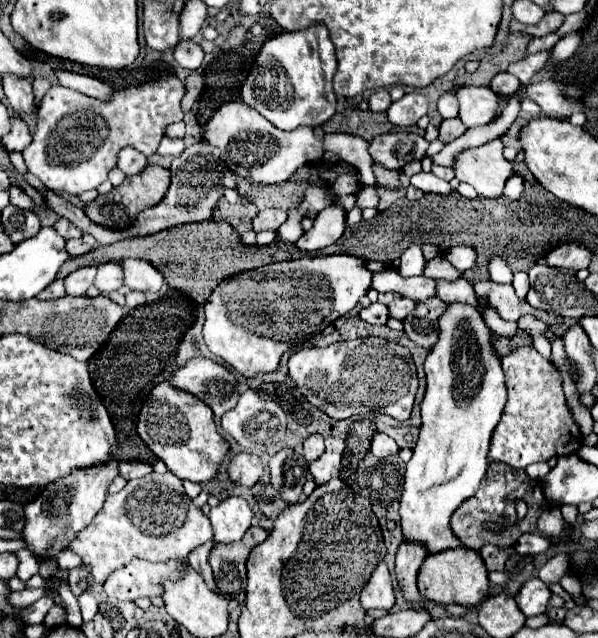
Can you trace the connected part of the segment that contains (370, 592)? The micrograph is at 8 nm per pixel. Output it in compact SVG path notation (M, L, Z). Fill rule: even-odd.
M385 562L377 564L367 586L363 588L361 604L363 604L363 608L381 608L381 610L387 610L387 612L393 608L395 592L393 592L389 568L387 568Z

